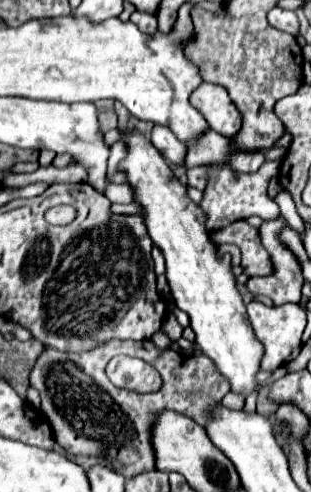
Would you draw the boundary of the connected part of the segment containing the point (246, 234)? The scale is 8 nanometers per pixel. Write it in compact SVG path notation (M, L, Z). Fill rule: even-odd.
M235 221L235 225L227 225L227 229L215 231L211 237L219 245L233 243L241 249L241 269L247 277L271 273L269 255L259 241L259 231L247 221Z

